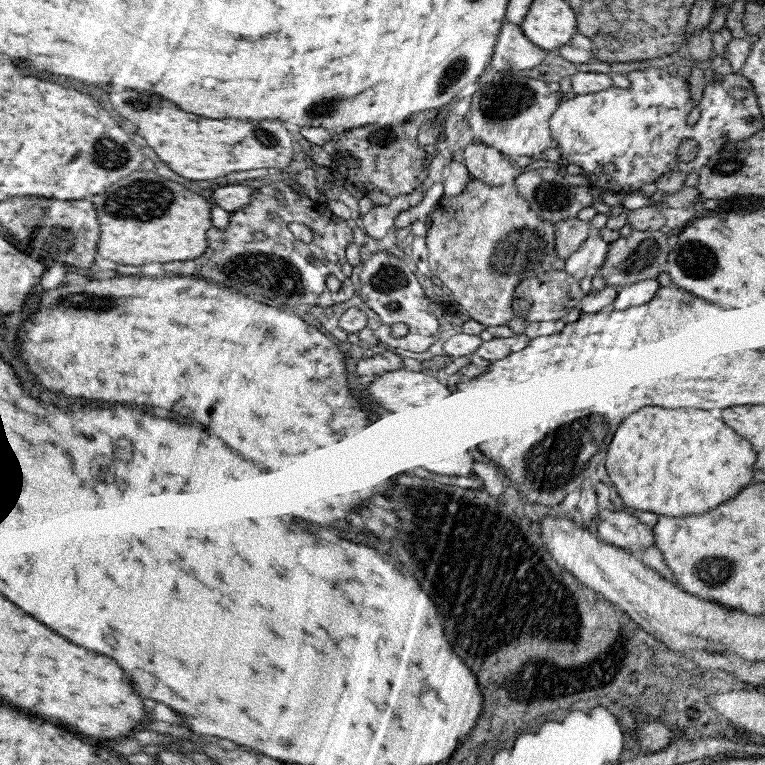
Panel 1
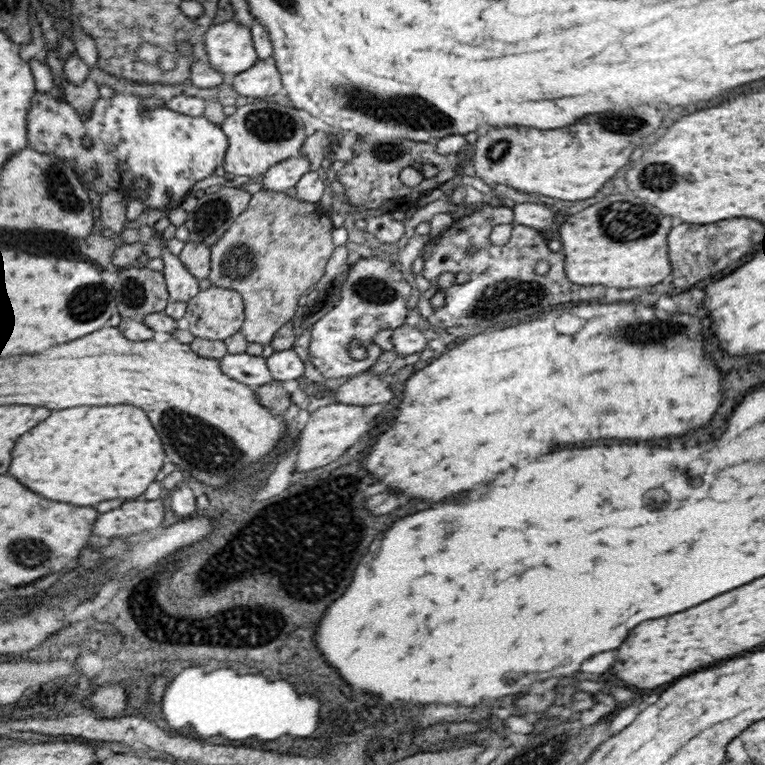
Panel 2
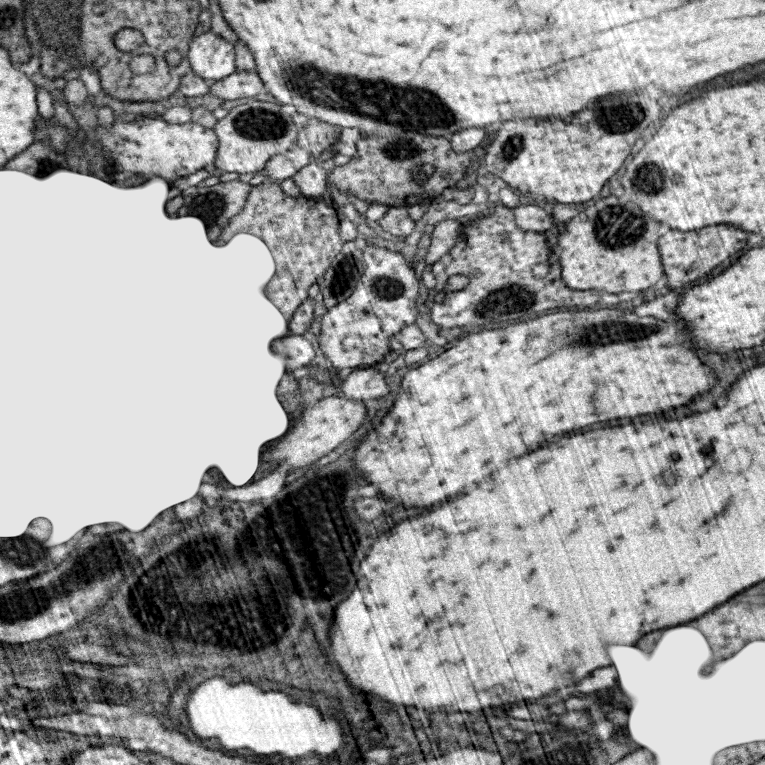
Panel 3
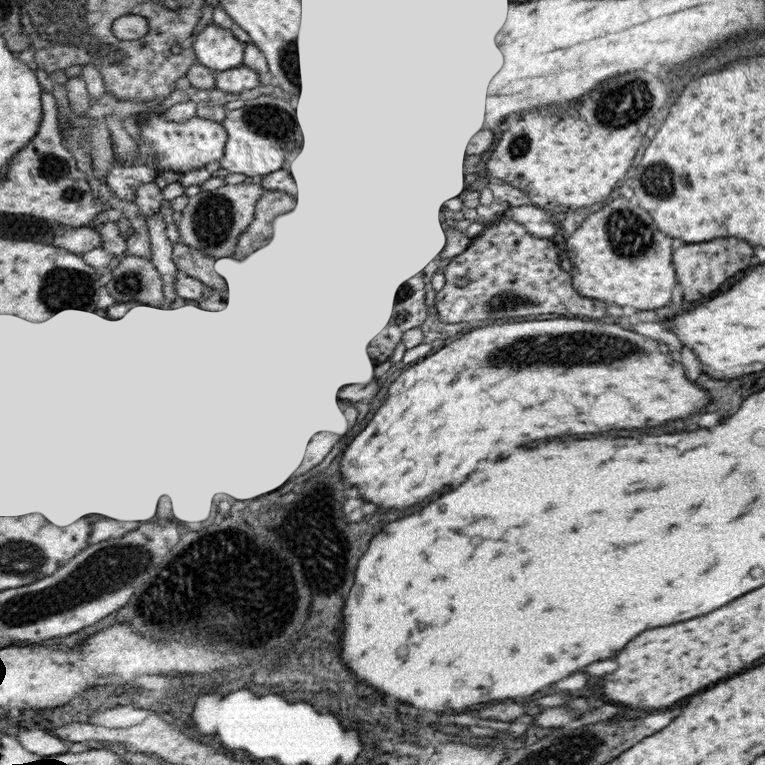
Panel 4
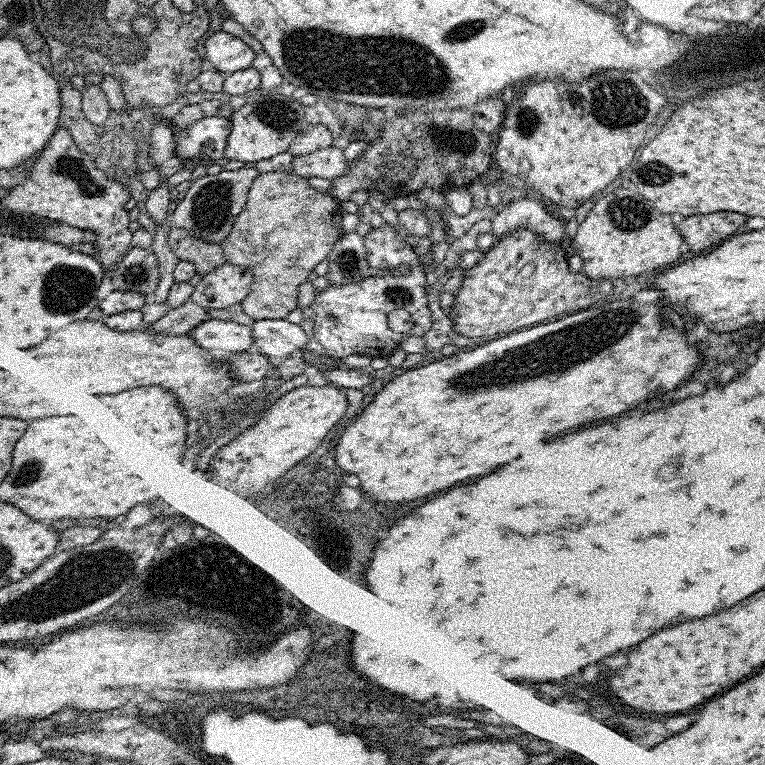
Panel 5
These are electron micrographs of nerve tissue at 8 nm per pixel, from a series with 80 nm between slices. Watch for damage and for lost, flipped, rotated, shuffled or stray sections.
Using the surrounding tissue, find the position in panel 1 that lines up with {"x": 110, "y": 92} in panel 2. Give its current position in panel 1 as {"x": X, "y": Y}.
{"x": 666, "y": 79}

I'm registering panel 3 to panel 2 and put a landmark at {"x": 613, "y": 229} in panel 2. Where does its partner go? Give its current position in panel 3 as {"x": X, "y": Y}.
{"x": 605, "y": 234}

